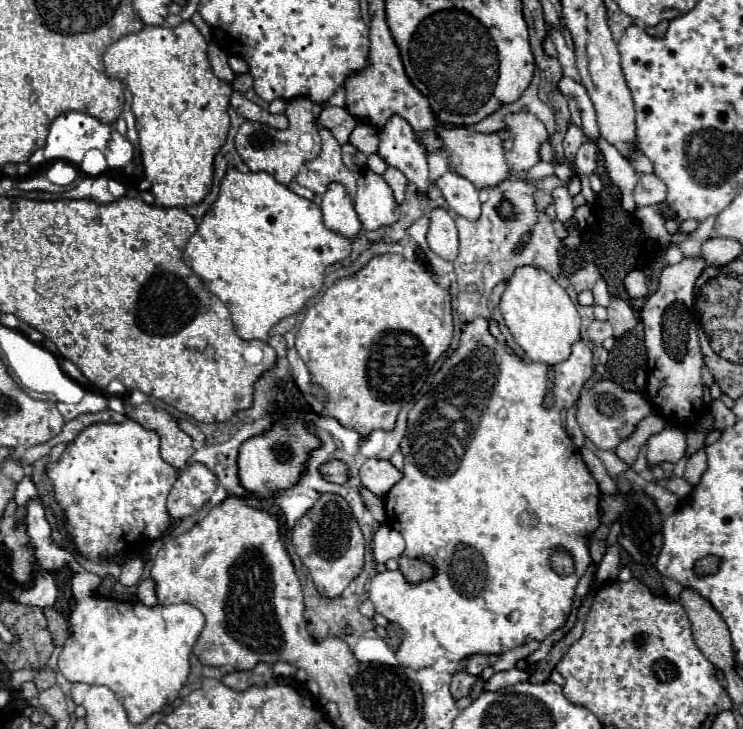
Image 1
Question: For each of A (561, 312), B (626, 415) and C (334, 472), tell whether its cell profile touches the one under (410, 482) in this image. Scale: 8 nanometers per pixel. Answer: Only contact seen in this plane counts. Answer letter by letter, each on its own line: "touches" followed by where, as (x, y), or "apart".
A: touches (569, 356)
B: touches (578, 398)
C: apart

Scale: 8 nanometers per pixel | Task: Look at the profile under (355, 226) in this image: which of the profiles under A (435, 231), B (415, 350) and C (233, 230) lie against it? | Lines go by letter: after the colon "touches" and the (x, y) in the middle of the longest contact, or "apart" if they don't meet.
A: apart
B: apart
C: touches (328, 228)

